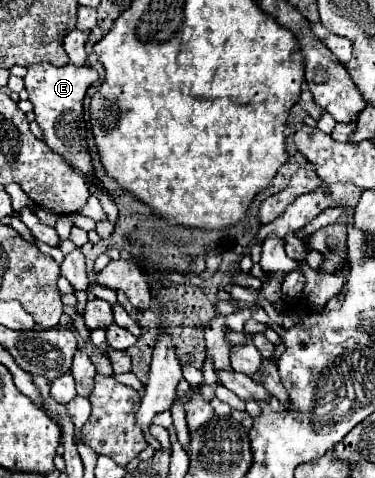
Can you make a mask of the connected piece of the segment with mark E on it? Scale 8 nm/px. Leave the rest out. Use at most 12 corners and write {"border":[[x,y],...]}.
{"border":[[50,63],[24,77],[48,149],[108,193],[84,143],[92,67]]}

